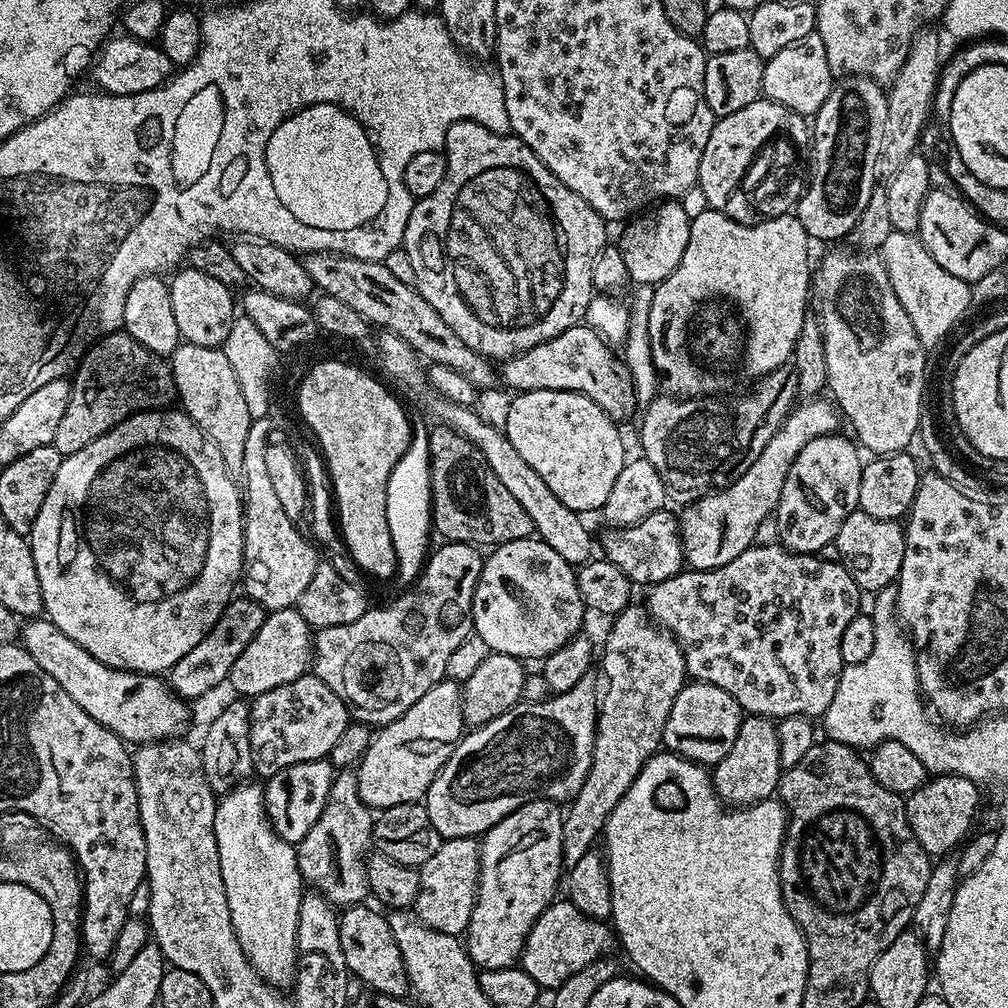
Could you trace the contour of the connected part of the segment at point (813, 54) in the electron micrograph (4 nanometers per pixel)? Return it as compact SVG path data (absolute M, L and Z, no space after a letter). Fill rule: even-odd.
M817 32L806 34L806 38L794 42L794 46L786 46L786 50L778 50L774 58L764 61L763 95L805 118L815 117L822 102L830 98L833 83L830 62L826 62L826 45Z

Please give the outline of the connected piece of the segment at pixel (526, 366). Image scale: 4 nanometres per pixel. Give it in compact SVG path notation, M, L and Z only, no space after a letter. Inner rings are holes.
M581 322L570 330L562 330L562 334L503 361L502 380L505 385L516 388L512 390L517 393L534 390L577 392L593 400L613 420L623 422L632 415L637 415L638 397L630 370L624 365L623 359L612 352L615 352L613 345L589 328L587 323Z

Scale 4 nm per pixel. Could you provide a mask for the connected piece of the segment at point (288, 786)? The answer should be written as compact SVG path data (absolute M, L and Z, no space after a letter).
M327 759L311 760L294 766L286 766L286 770L278 770L278 774L267 777L264 789L264 809L272 829L293 846L300 844L306 834L318 822L322 810L326 806L326 798L330 794L334 768Z

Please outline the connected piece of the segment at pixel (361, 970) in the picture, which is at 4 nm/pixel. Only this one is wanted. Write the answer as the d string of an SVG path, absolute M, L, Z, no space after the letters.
M367 903L354 904L339 913L342 955L353 977L373 988L373 993L382 996L404 996L409 991L408 975L404 972L402 954L394 942L390 922L383 911L368 908Z

